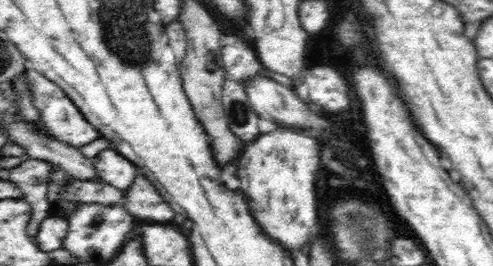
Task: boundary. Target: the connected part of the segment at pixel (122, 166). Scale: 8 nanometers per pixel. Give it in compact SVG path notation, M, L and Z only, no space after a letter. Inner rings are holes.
M110 148L92 158L92 164L96 168L97 177L102 182L109 183L122 192L132 185L138 171L128 159L124 159L122 155L118 155L118 152Z

